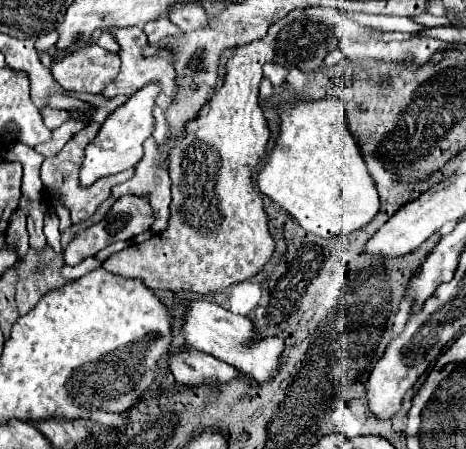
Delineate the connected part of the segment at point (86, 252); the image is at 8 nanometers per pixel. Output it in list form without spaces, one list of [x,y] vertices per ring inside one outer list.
[[[125,195],[125,197],[119,197],[111,211],[105,215],[103,221],[79,231],[71,241],[69,245],[63,249],[63,261],[65,265],[79,265],[83,259],[87,257],[93,257],[97,251],[101,251],[103,247],[115,243],[115,241],[127,241],[127,239],[133,239],[135,235],[151,229],[153,225],[153,209],[149,205],[149,199],[147,197],[137,197],[137,195]]]

